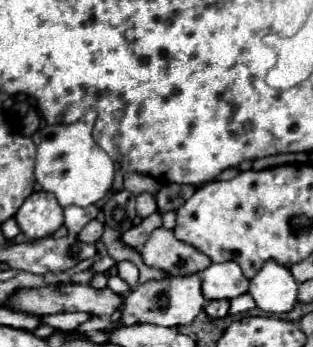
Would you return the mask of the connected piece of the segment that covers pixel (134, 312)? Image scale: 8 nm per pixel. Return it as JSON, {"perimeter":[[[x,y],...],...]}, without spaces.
{"perimeter":[[[186,275],[186,277],[166,277],[160,281],[148,281],[140,287],[134,287],[132,293],[126,297],[122,307],[120,323],[124,327],[136,325],[136,323],[152,323],[162,327],[180,327],[186,323],[192,323],[194,317],[206,307],[206,299],[200,291],[200,277],[198,275]]]}

